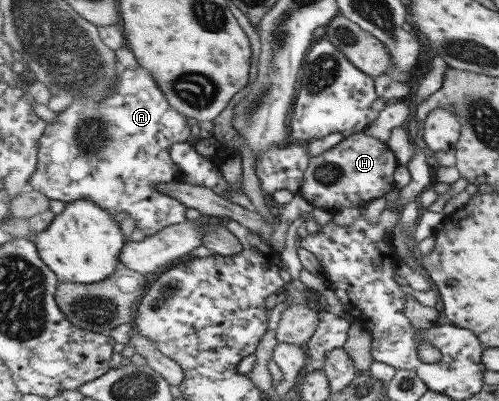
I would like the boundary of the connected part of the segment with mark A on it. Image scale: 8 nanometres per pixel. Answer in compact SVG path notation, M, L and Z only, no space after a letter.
M145 68L125 70L117 92L113 92L109 100L96 101L94 96L85 92L67 110L57 112L57 115L40 140L40 160L36 174L30 180L30 189L67 203L87 197L106 208L112 216L125 212L125 218L135 219L137 229L146 237L155 236L167 226L188 220L185 216L187 206L160 192L158 184L182 181L181 169L172 159L170 149L174 144L186 144L191 136L191 126L187 116L169 104L151 72Z

